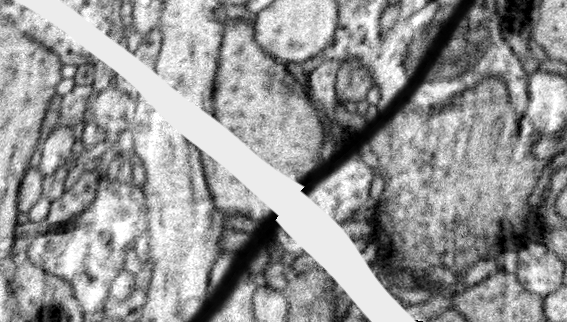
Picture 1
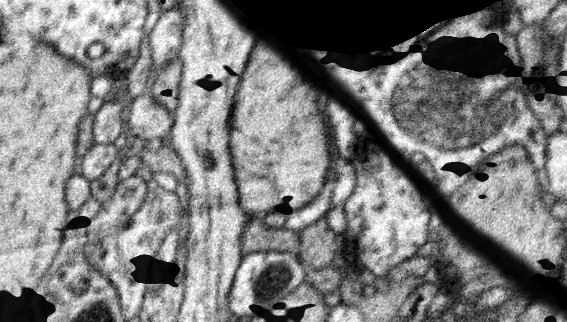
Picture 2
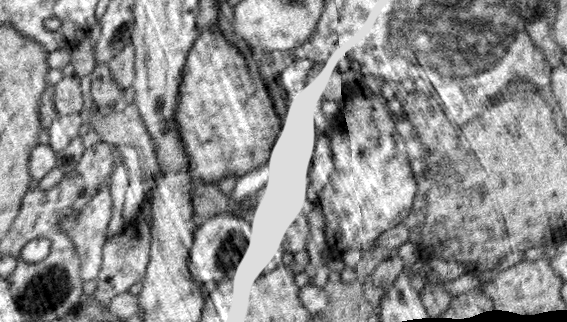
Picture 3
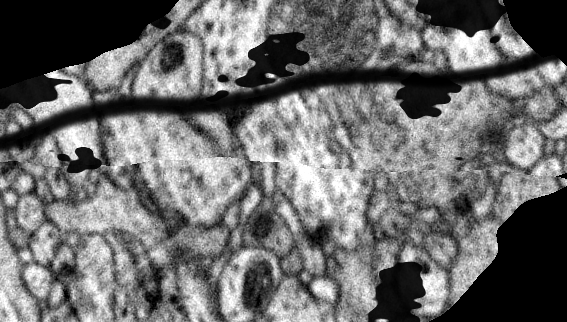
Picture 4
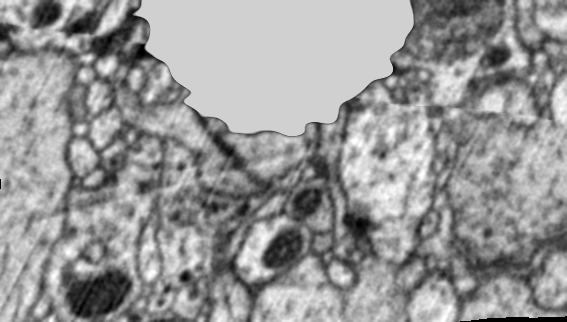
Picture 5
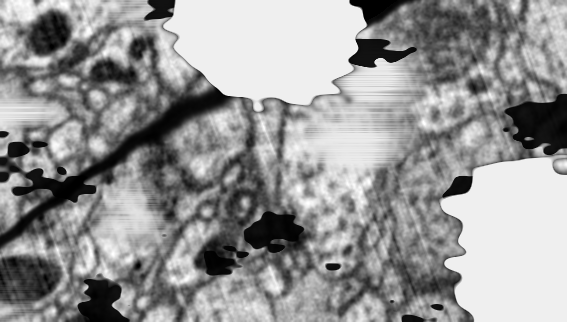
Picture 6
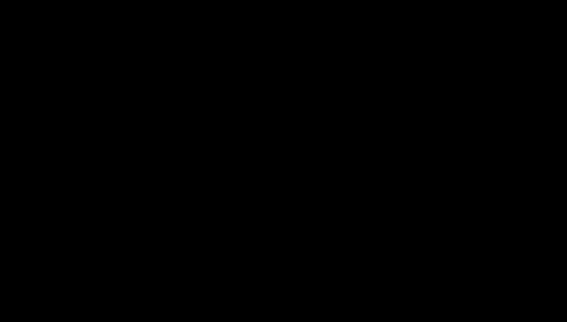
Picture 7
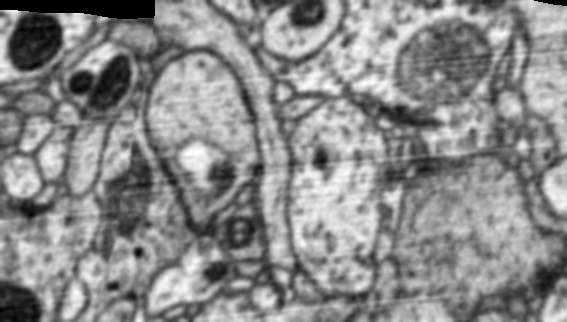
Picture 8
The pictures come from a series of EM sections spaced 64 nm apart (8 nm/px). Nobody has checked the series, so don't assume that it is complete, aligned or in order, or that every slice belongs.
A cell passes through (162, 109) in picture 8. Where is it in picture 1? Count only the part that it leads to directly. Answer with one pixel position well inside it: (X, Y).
(269, 126)

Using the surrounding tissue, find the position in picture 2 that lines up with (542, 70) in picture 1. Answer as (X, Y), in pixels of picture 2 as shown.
(563, 127)

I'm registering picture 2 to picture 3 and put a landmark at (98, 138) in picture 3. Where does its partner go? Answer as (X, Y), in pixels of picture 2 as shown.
(135, 167)

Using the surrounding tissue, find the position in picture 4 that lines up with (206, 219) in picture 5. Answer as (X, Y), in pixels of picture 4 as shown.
(174, 289)

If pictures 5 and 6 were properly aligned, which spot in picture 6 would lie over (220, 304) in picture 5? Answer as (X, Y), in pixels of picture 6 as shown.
(151, 302)

